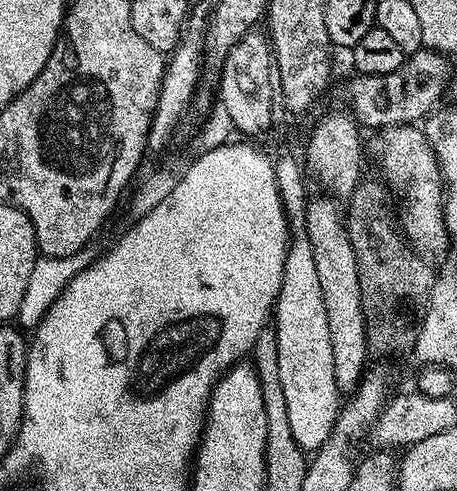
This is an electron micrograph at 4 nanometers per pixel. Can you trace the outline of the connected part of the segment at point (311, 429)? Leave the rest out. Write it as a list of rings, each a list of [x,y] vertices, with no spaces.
[[[287,152],[274,159],[275,176],[278,178],[278,192],[286,211],[288,227],[288,246],[286,262],[283,264],[282,288],[273,310],[273,331],[277,338],[278,377],[281,378],[281,390],[284,391],[286,410],[289,413],[289,426],[293,438],[306,452],[315,452],[331,436],[341,407],[341,393],[336,386],[333,371],[333,346],[330,345],[329,322],[325,313],[324,295],[321,294],[321,280],[317,273],[317,264],[313,259],[312,243],[307,228],[307,201],[309,193],[303,180],[303,166],[295,155]]]

